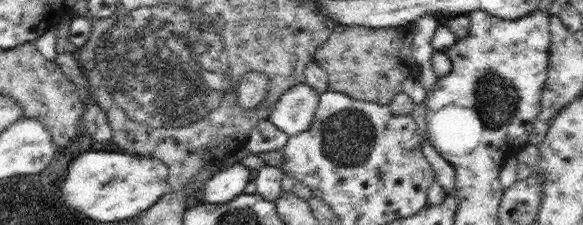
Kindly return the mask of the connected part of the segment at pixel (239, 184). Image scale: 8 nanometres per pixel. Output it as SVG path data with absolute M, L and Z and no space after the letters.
M241 163L217 170L202 189L205 202L219 204L233 200L245 190L249 176L250 169Z

